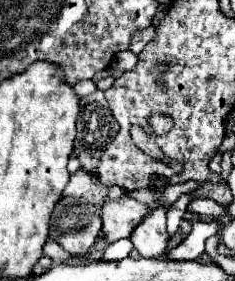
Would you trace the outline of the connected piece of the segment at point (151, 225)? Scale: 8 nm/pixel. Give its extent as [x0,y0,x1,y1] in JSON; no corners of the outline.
[131,207,169,257]

